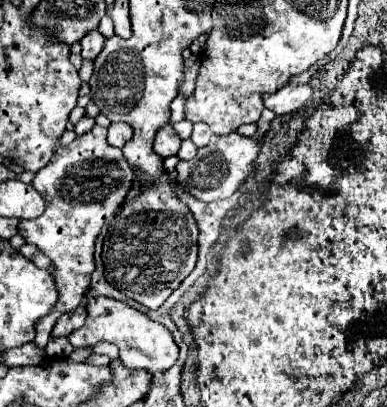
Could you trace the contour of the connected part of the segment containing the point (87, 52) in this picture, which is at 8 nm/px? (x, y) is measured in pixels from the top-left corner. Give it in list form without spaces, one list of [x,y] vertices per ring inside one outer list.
[[[98,30],[88,32],[88,36],[84,36],[84,40],[80,40],[80,44],[82,44],[82,58],[94,60],[100,54],[100,50],[104,48],[104,40],[106,38]]]

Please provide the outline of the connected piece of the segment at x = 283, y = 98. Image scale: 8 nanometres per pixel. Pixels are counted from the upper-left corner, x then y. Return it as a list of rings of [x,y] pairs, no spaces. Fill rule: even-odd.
[[[294,80],[288,82],[280,92],[264,96],[264,106],[276,112],[278,116],[284,116],[288,112],[294,112],[302,108],[312,98],[312,86],[310,84],[296,84]]]

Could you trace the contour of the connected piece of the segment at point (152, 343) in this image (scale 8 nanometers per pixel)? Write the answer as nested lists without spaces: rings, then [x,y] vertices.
[[[90,296],[86,302],[86,308],[88,308],[86,324],[68,336],[74,348],[94,346],[100,340],[108,340],[118,346],[120,360],[124,366],[136,368],[136,370],[144,368],[150,374],[164,372],[178,360],[178,344],[174,342],[174,336],[170,334],[170,330],[164,324],[150,320],[146,314],[128,306],[126,302],[106,298],[106,296]]]

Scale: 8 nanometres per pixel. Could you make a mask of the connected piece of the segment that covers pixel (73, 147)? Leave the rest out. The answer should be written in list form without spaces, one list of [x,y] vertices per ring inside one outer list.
[[[94,126],[88,134],[76,138],[66,148],[56,150],[52,162],[48,162],[34,178],[36,190],[46,200],[46,212],[34,220],[22,220],[18,232],[26,242],[38,246],[56,264],[56,286],[60,300],[52,312],[36,324],[36,346],[44,348],[50,340],[50,332],[60,314],[82,304],[82,298],[90,286],[94,272],[94,240],[100,228],[116,214],[126,200],[134,182],[134,172],[128,166],[120,148],[114,148],[106,140],[106,130]]]

